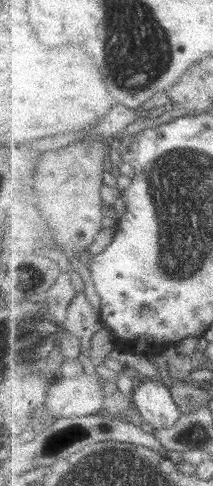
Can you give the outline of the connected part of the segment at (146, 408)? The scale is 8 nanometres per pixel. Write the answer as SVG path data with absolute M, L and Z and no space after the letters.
M141 380L135 391L134 404L142 413L144 422L156 429L173 427L183 415L165 380Z

